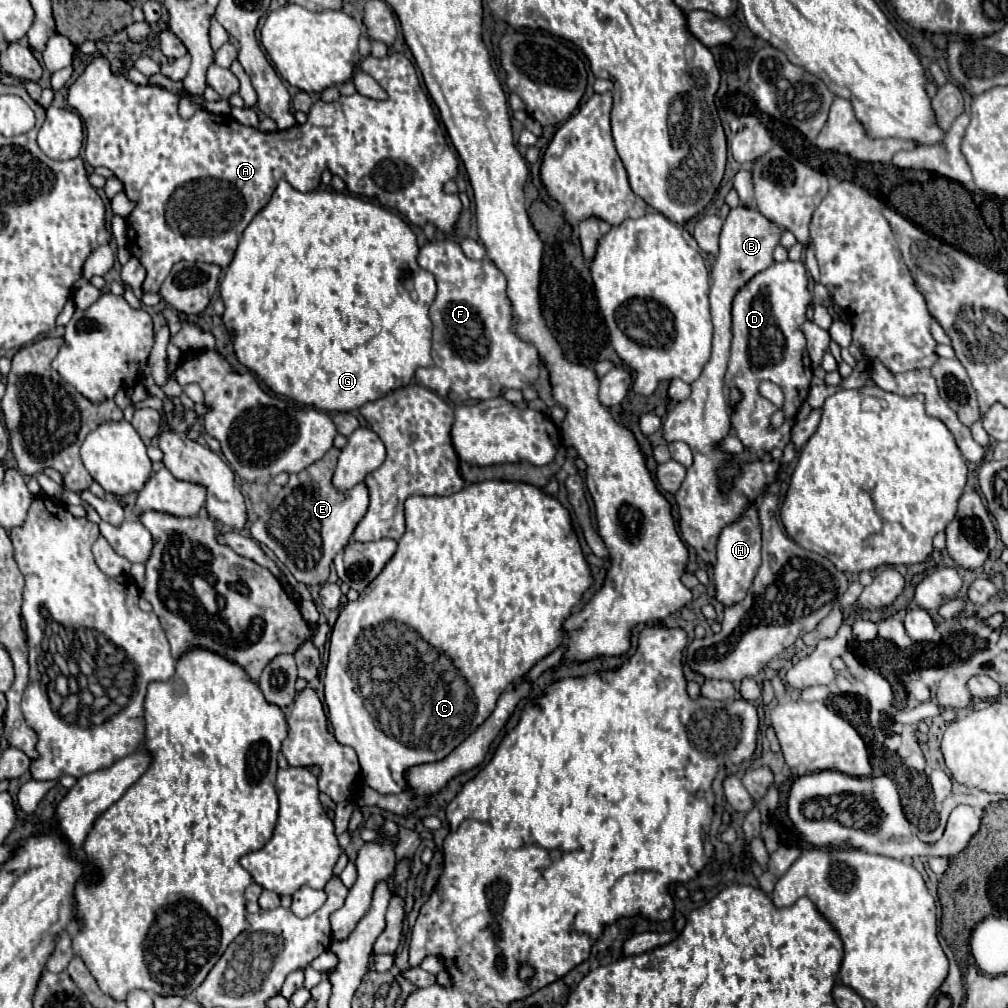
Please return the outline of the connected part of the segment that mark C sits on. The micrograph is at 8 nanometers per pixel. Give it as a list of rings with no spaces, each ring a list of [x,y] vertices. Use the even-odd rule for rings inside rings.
[[[485,480],[467,484],[451,496],[411,496],[405,502],[407,530],[399,540],[395,556],[387,562],[381,574],[359,594],[355,602],[347,602],[339,610],[339,618],[329,638],[329,662],[325,668],[325,704],[329,720],[339,744],[355,748],[361,764],[365,784],[381,794],[401,794],[405,790],[405,770],[423,762],[443,760],[455,746],[459,746],[477,726],[481,726],[495,708],[503,690],[521,680],[541,658],[561,646],[563,622],[575,606],[579,606],[585,590],[593,584],[589,566],[581,552],[577,534],[571,526],[569,512],[539,488],[521,482]]]

